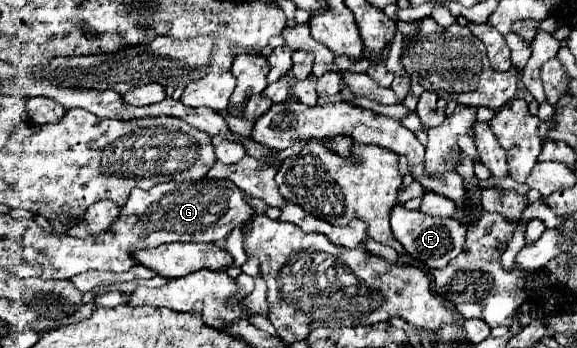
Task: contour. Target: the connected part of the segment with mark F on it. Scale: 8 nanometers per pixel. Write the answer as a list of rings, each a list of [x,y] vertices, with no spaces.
[[[396,204],[390,212],[390,224],[392,224],[394,238],[406,248],[406,252],[418,262],[426,264],[428,268],[444,268],[456,254],[462,252],[466,226],[454,218],[448,218],[448,220],[434,218],[422,212],[406,210],[402,204]]]

